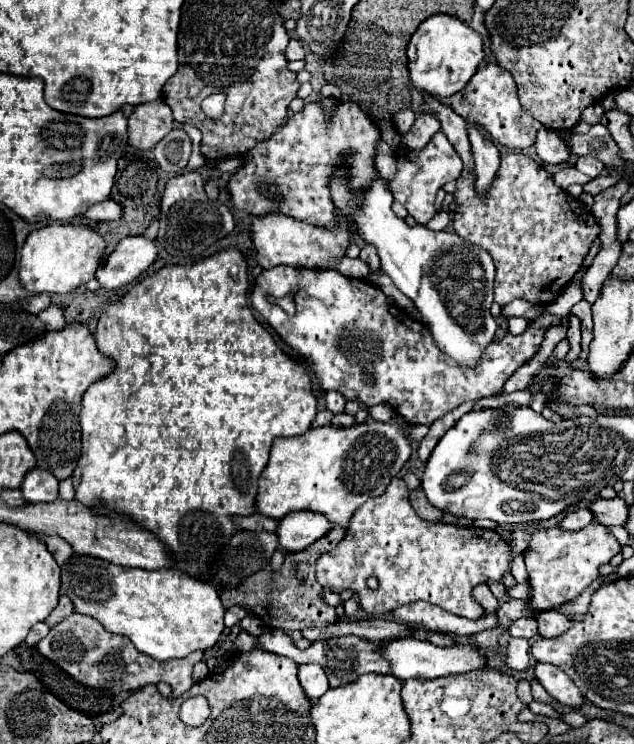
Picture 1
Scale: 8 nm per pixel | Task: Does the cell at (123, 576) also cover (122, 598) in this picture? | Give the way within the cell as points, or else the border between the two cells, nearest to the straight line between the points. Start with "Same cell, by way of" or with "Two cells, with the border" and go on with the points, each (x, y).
Same cell, by way of (123, 587)

